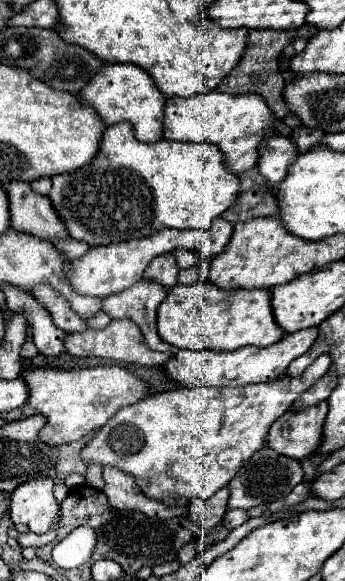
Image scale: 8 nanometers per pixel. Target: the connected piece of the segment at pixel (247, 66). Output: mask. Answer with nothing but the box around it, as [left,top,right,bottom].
[219,24,319,118]

